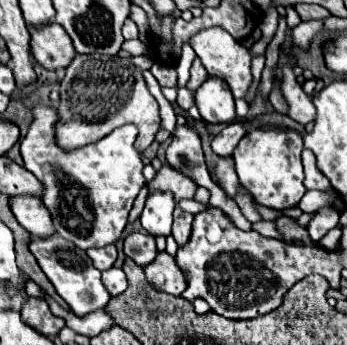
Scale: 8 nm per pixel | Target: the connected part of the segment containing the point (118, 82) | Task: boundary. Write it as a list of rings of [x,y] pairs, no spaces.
[[[76,55],[60,81],[60,105],[56,123],[56,143],[60,149],[80,149],[96,143],[116,127],[132,123],[138,127],[136,149],[142,153],[160,129],[158,103],[150,95],[142,71],[130,59],[118,55]]]

